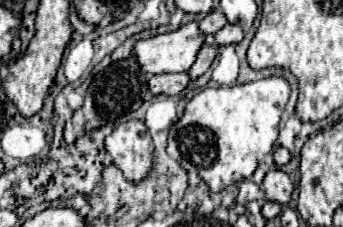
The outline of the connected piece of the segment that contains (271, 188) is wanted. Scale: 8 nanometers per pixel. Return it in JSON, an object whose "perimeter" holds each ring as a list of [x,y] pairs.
{"perimeter":[[[276,168],[276,170],[270,170],[266,174],[266,178],[262,182],[262,188],[266,192],[266,200],[288,204],[292,192],[294,192],[294,182],[292,182],[290,174]]]}

